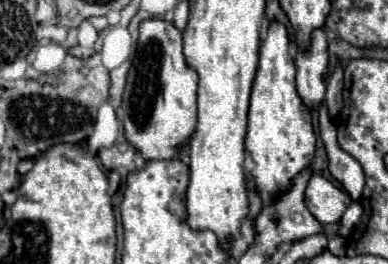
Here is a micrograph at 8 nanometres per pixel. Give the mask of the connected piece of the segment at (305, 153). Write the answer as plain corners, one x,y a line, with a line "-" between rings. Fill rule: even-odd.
277,20
269,24
267,36
259,46
259,68
251,90
245,146
255,160
253,176
257,190
267,190
271,196
287,190
291,178
307,168
315,154
311,114
295,88
295,64
289,56
289,34
287,28

